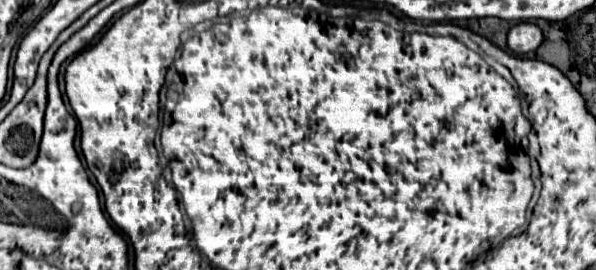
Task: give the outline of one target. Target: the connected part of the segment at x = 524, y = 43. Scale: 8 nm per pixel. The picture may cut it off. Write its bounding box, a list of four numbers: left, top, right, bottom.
[507,23,543,55]

